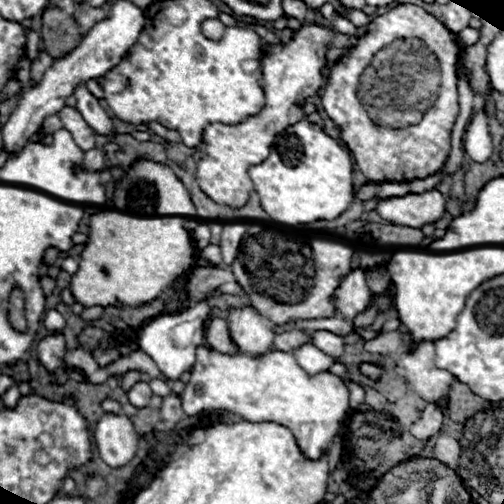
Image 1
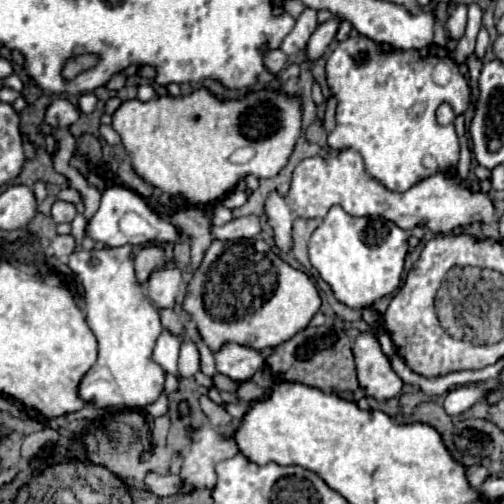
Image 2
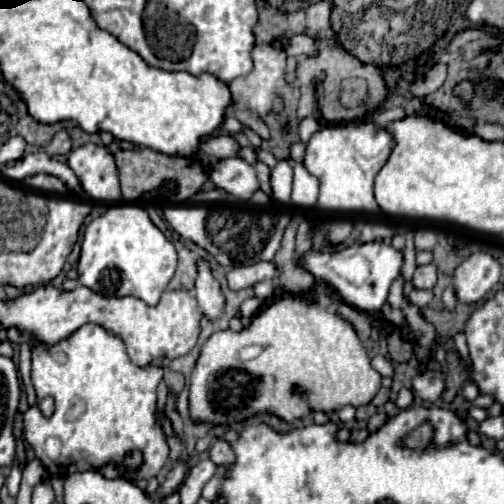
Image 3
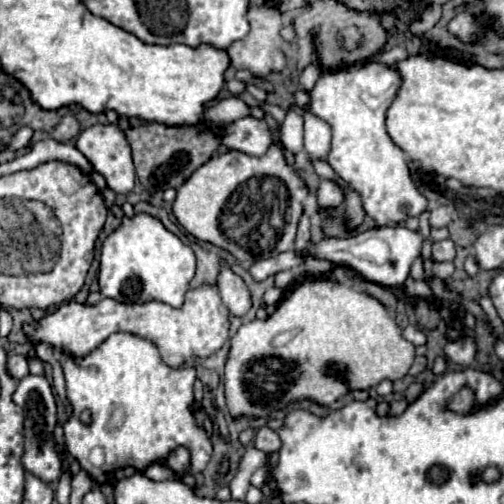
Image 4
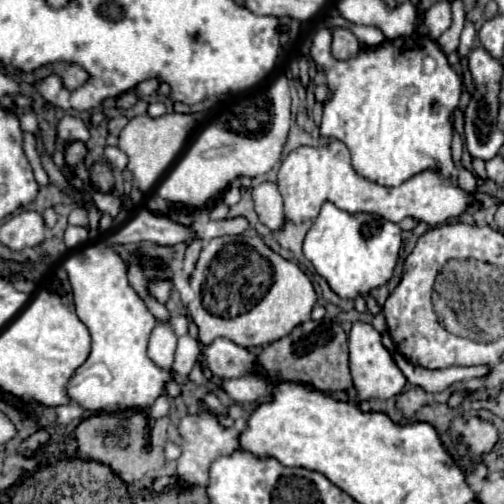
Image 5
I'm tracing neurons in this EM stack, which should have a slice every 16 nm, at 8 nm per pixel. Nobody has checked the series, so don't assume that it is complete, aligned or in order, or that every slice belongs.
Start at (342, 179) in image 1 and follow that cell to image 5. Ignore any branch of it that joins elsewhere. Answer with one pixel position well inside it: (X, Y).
(356, 252)

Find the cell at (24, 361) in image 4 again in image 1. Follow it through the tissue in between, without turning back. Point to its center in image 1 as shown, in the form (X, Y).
(297, 8)

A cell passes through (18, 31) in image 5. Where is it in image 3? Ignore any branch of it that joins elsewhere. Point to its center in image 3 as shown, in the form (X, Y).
(359, 501)

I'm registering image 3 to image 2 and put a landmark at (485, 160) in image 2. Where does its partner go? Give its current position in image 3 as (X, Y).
(4, 362)

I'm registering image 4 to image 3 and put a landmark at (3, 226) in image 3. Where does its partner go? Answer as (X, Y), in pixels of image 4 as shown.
(19, 251)

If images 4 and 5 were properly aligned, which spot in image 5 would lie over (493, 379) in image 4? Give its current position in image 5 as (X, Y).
(41, 94)

